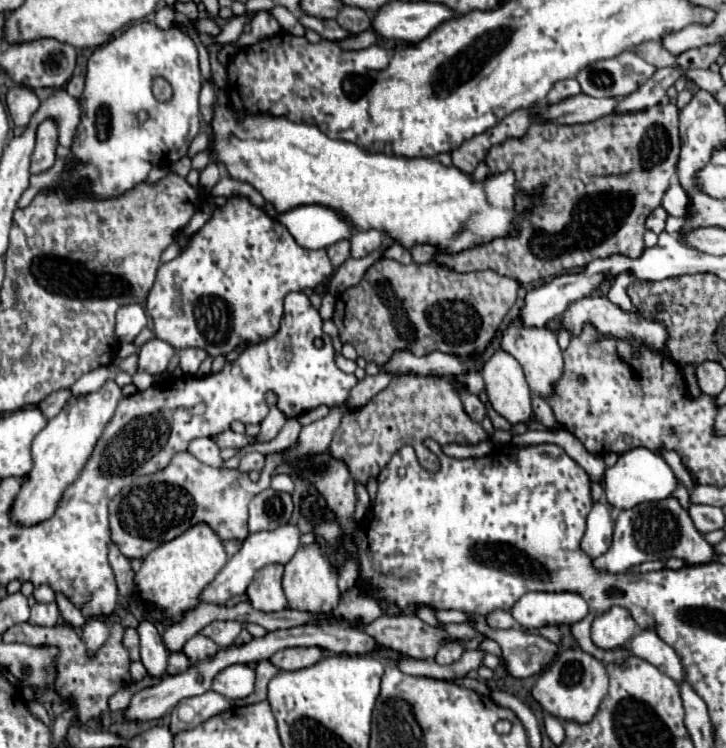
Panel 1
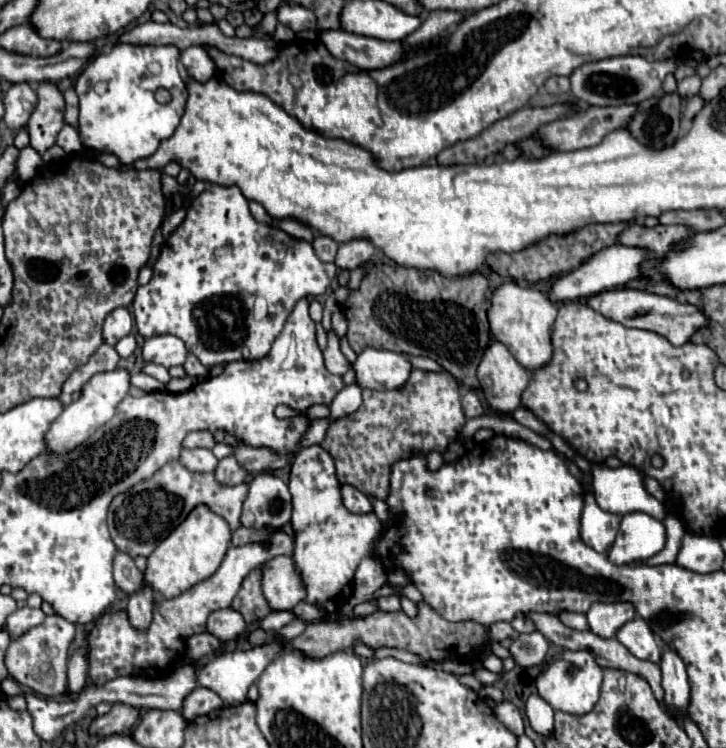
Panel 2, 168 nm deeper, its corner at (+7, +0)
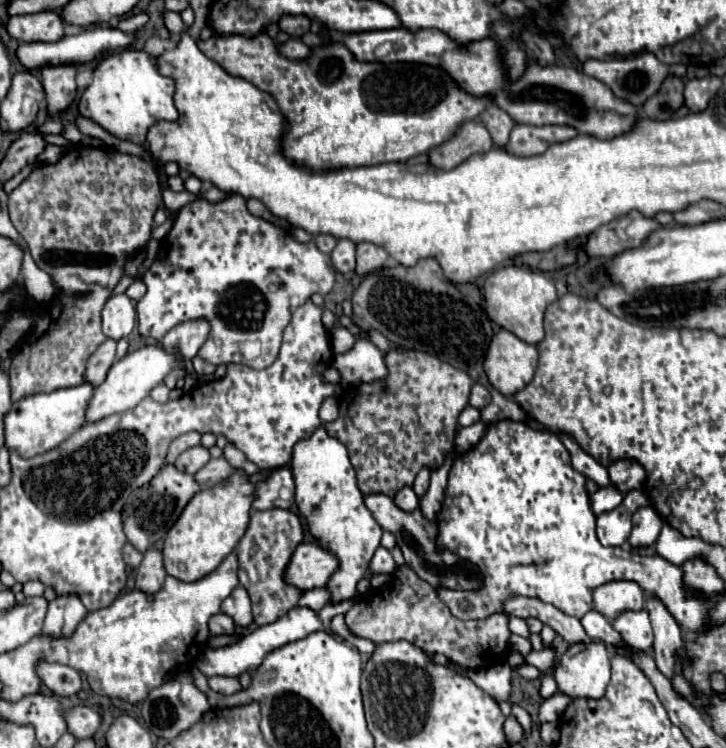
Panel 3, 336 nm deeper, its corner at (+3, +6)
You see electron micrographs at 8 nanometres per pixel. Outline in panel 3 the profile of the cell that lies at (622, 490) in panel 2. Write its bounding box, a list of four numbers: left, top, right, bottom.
[590,484,624,514]

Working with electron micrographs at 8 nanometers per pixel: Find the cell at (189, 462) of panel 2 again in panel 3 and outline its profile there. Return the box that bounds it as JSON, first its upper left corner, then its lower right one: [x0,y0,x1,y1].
[174,446,210,474]

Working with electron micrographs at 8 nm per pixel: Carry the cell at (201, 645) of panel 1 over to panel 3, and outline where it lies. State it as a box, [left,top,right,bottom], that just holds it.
[208,614,236,636]

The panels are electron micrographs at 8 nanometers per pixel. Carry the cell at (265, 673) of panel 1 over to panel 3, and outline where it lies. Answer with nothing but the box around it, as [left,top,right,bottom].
[238,508,304,626]

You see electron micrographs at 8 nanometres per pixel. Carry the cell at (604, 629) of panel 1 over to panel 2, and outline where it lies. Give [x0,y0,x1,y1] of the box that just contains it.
[588,602,636,638]

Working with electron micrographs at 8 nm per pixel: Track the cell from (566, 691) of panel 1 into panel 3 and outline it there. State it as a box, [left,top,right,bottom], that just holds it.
[554,642,610,698]

